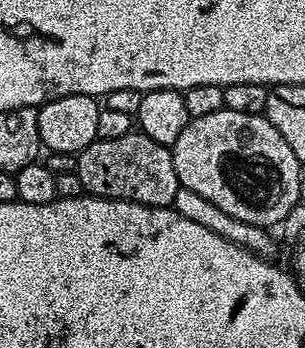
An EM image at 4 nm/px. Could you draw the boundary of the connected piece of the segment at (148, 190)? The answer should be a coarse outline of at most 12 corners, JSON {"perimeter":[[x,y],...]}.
{"perimeter":[[140,130],[76,153],[86,193],[168,208],[173,153]]}

